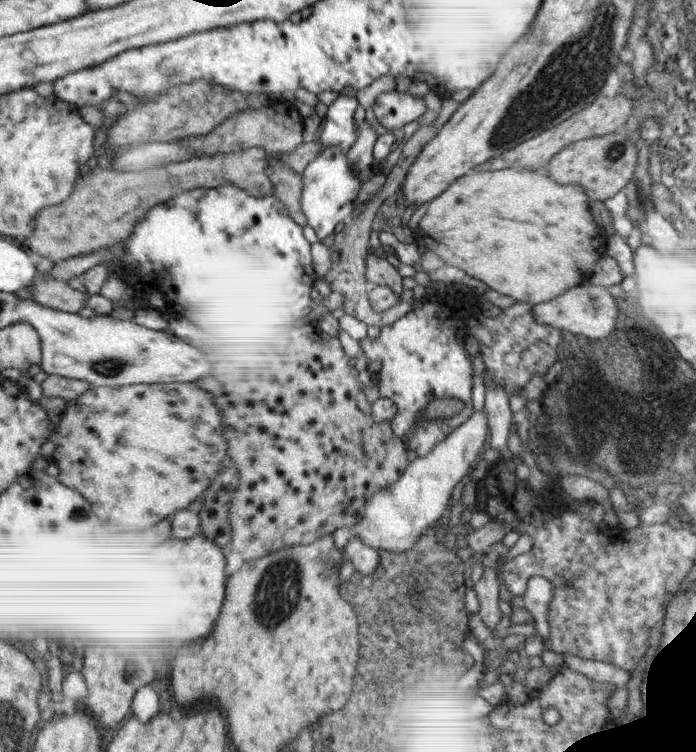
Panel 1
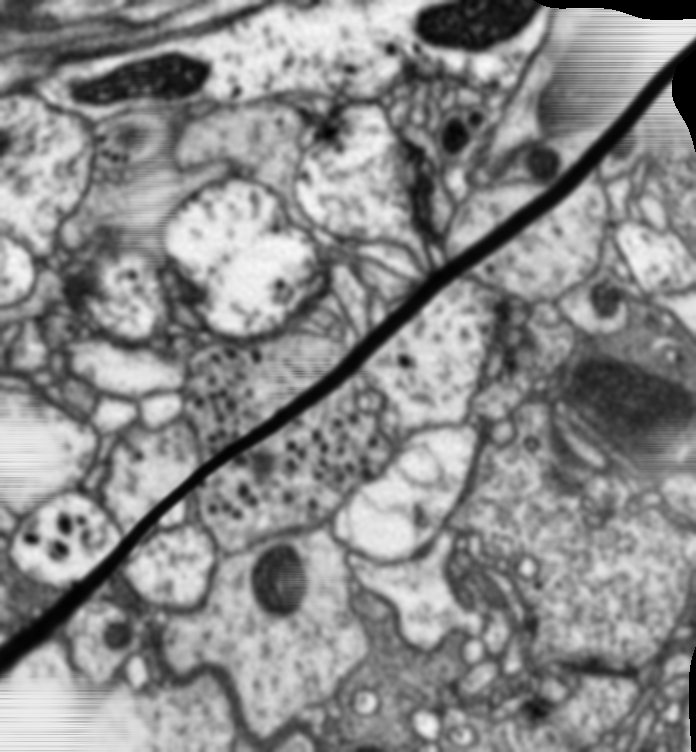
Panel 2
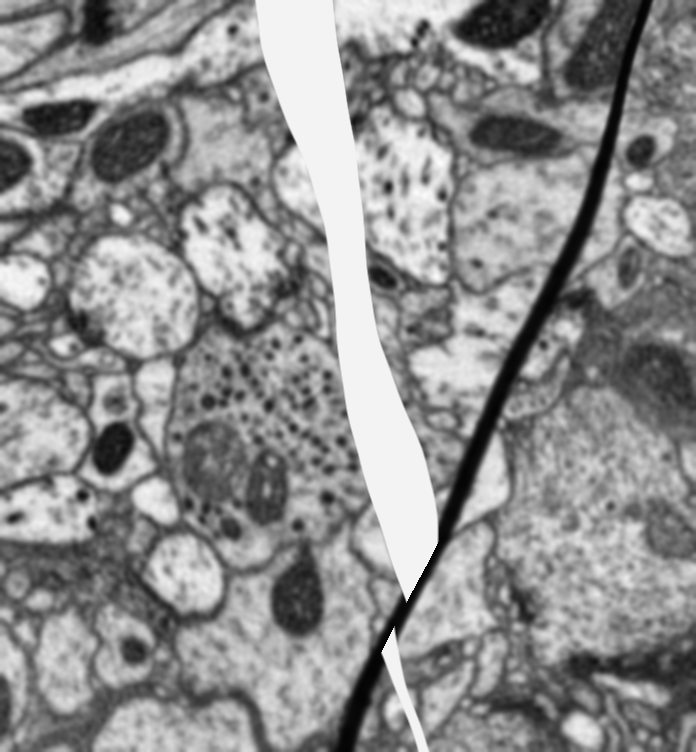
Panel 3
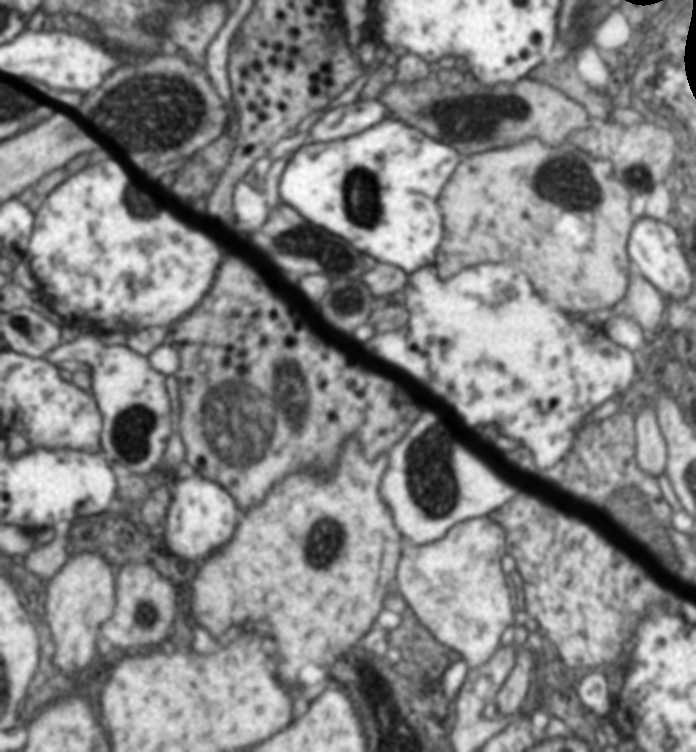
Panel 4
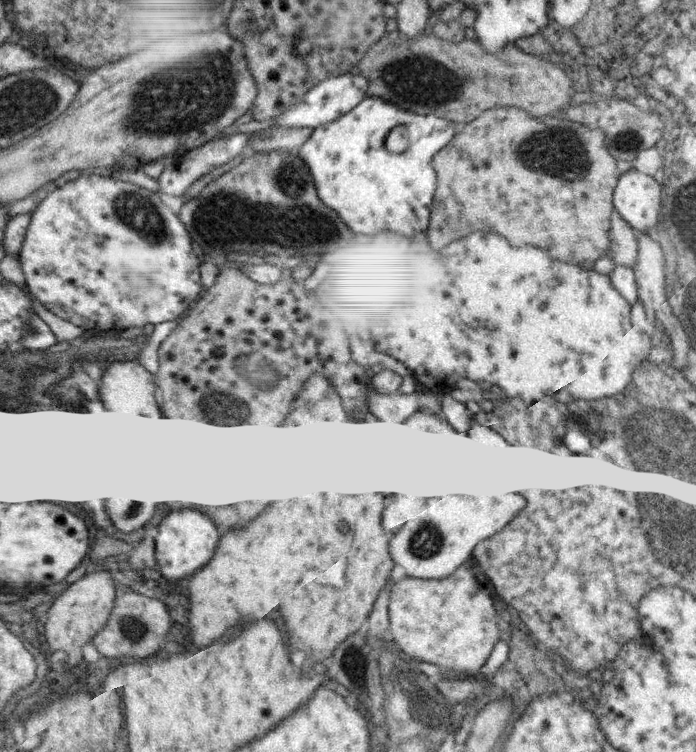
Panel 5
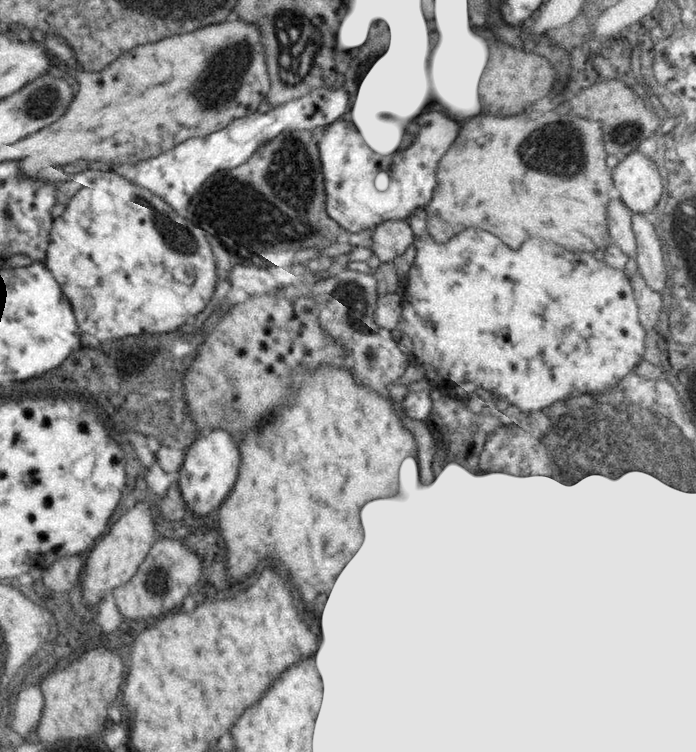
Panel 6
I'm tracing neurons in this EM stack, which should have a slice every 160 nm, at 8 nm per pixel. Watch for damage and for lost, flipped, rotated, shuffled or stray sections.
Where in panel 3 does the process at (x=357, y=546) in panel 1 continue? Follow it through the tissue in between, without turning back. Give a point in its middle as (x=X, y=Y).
(x=430, y=597)

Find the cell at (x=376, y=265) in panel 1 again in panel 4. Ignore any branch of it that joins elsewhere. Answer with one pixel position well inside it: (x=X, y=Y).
(x=286, y=241)

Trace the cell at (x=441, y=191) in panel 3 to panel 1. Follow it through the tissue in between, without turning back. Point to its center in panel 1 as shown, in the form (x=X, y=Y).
(x=330, y=187)

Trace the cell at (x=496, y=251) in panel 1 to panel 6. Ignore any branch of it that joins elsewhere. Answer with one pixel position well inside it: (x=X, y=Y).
(x=527, y=177)

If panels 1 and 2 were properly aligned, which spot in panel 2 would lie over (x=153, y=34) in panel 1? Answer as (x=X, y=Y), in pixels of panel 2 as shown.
(x=153, y=46)

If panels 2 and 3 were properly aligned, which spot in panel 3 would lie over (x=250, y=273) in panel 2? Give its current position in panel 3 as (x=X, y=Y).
(x=241, y=280)

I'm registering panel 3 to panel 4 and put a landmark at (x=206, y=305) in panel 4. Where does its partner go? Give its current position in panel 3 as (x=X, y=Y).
(x=199, y=352)

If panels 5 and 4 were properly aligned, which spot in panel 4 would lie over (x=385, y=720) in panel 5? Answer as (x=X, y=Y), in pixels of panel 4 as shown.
(x=396, y=702)

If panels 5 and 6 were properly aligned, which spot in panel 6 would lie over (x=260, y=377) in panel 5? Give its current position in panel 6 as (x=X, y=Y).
(x=278, y=403)

